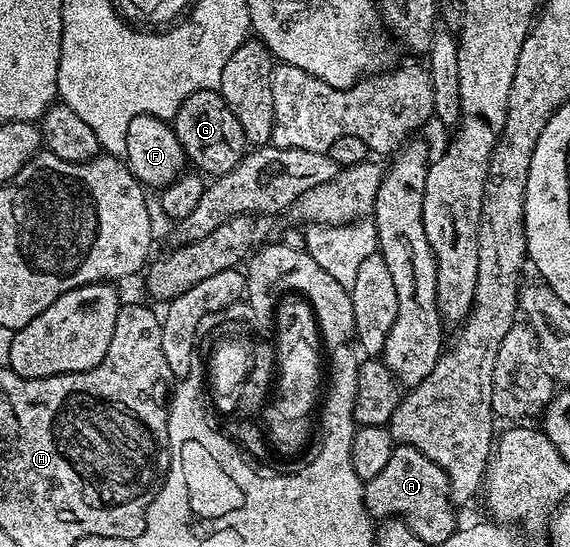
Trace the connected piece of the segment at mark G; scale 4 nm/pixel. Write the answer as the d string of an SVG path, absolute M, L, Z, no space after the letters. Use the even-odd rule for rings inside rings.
M197 90L189 94L175 112L172 125L186 154L187 163L203 175L217 176L232 172L232 168L236 168L236 164L240 164L242 157L248 153L240 120L232 116L232 108L228 108L217 90Z

